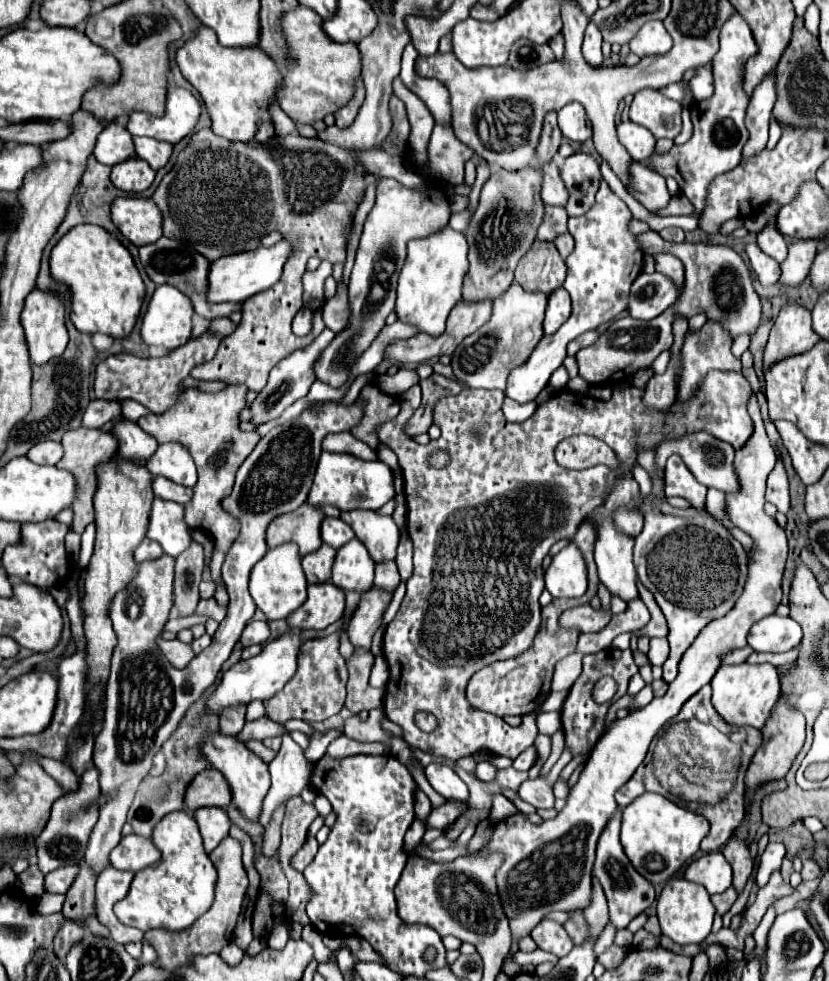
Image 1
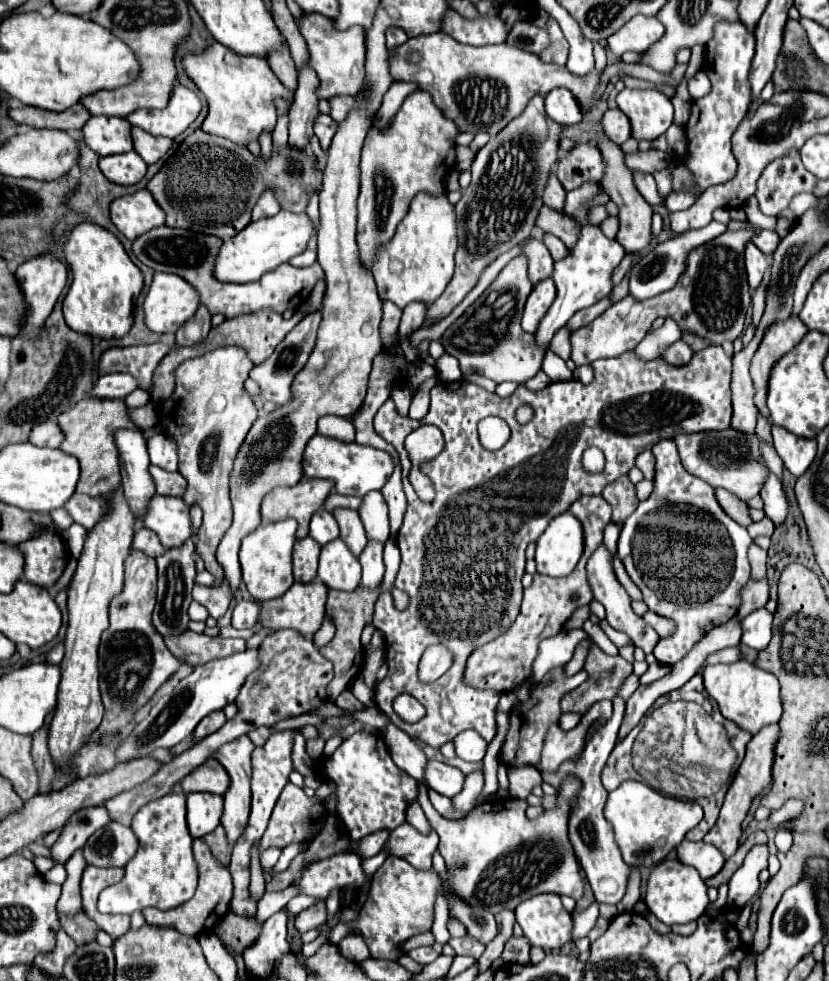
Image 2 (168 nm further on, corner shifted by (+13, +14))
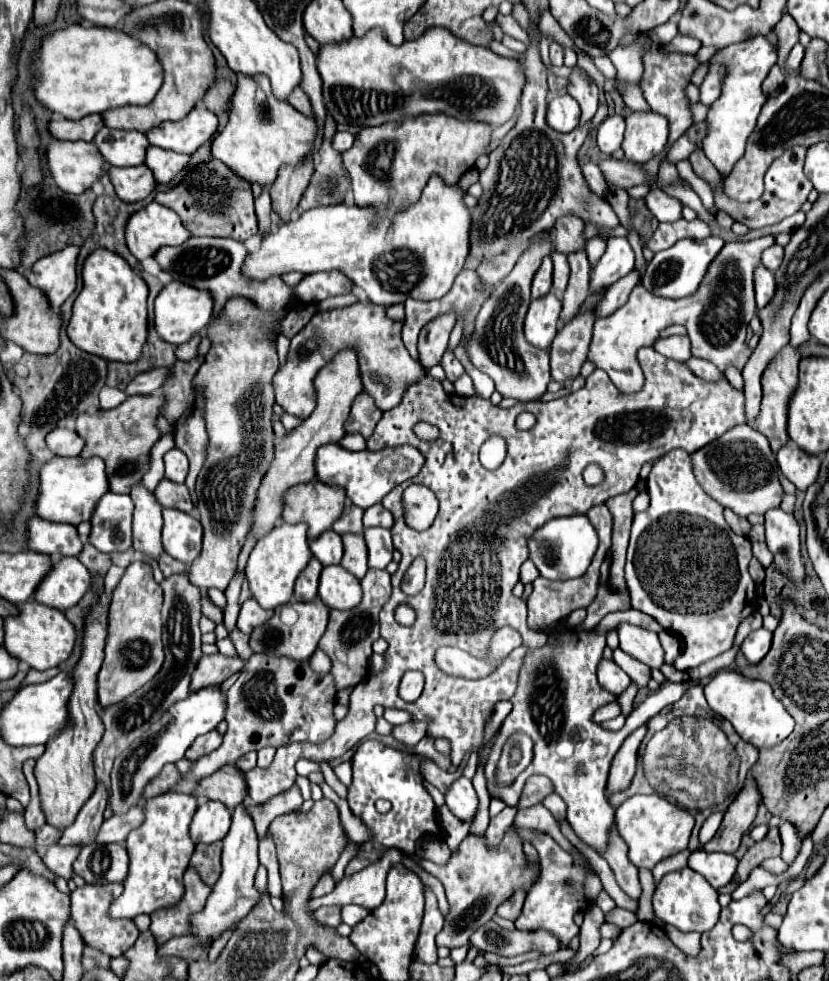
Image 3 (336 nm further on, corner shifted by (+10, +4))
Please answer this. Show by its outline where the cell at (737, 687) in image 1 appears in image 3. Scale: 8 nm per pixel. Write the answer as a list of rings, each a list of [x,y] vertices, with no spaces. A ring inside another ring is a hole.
[[[719,671],[715,677],[711,677],[711,681],[705,685],[705,697],[709,707],[723,719],[731,721],[739,737],[755,745],[757,749],[781,743],[795,727],[793,717],[785,711],[783,703],[773,695],[769,683],[745,679],[737,671]]]

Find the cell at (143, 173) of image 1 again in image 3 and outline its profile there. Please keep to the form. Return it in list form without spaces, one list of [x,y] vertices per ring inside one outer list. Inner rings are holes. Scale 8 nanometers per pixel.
[[[147,165],[111,167],[109,169],[109,179],[111,179],[113,187],[115,187],[115,193],[125,203],[143,201],[157,185],[155,179],[153,179],[151,169]]]

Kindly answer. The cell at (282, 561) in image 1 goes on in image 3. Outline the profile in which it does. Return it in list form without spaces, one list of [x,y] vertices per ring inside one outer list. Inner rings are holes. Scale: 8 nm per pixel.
[[[283,523],[275,527],[271,533],[267,533],[263,539],[259,539],[257,545],[253,547],[247,567],[245,567],[245,577],[249,581],[251,595],[263,609],[275,609],[291,601],[295,579],[311,559],[305,533],[307,533],[305,523],[297,523],[297,525]]]

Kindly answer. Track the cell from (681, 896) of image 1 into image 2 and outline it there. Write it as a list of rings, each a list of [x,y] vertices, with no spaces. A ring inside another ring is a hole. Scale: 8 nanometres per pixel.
[[[678,859],[670,861],[662,861],[658,867],[652,869],[650,879],[648,879],[648,889],[646,889],[646,897],[644,897],[648,909],[666,925],[674,925],[674,923],[690,923],[696,921],[708,907],[710,899],[708,899],[708,887],[706,883],[700,879],[698,871],[694,871],[690,865],[680,863]]]

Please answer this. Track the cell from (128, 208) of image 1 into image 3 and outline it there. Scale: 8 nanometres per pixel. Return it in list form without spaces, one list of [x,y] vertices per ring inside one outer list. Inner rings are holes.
[[[151,201],[129,217],[125,225],[125,239],[129,251],[139,259],[151,257],[159,247],[181,245],[189,239],[189,231],[181,225],[181,219],[167,207]]]

